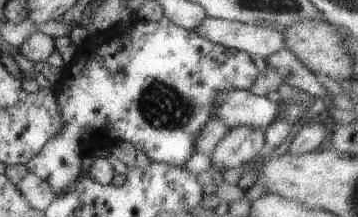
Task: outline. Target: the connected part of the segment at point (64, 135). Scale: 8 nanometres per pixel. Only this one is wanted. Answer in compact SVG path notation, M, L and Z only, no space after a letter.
M165 16L154 22L137 19L129 31L123 31L121 26L89 34L75 49L73 60L55 86L63 121L61 135L47 141L41 153L30 159L26 166L29 172L51 185L56 195L61 195L79 177L87 175L81 167L83 157L100 146L111 147L117 141L132 143L155 163L183 165L195 154L195 141L212 118L219 95L231 89L251 90L259 74L248 53L211 43L205 37L175 25Z

